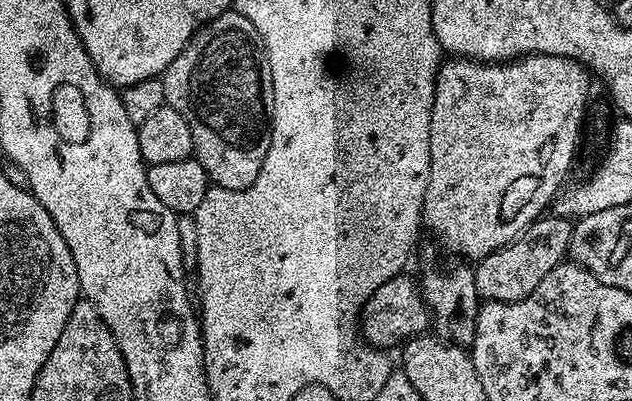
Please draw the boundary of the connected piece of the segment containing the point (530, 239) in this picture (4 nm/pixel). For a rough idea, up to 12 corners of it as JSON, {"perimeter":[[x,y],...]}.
{"perimeter":[[542,215],[475,268],[482,301],[525,300],[569,256],[573,224]]}

